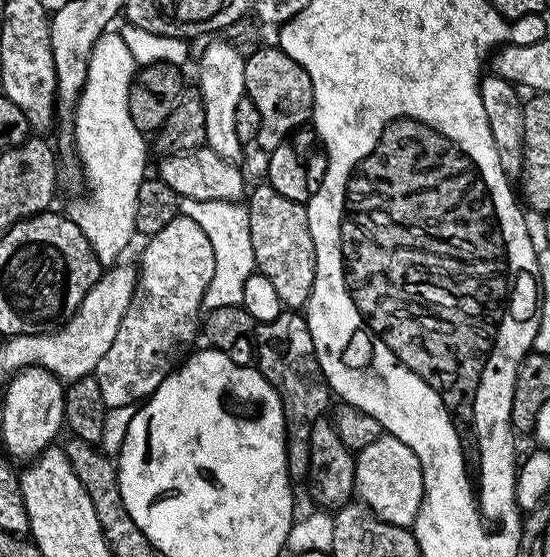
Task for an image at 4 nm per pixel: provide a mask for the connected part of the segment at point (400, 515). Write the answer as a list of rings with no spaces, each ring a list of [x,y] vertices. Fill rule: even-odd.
[[[382,434],[378,440],[371,442],[371,446],[363,446],[363,450],[356,453],[356,457],[356,499],[366,504],[374,516],[378,516],[383,522],[412,529],[415,518],[419,514],[419,506],[425,497],[425,491],[423,490],[423,470],[411,446],[403,446],[399,438]]]

